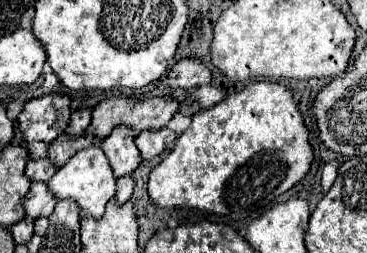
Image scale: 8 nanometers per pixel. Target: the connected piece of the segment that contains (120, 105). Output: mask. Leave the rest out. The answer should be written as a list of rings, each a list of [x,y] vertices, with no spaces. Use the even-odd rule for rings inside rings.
[[[106,98],[92,110],[92,122],[86,128],[86,134],[104,140],[116,126],[124,124],[134,128],[136,132],[142,130],[158,130],[164,128],[174,112],[178,110],[176,100],[164,98],[146,98],[146,100],[132,100],[132,98]]]

